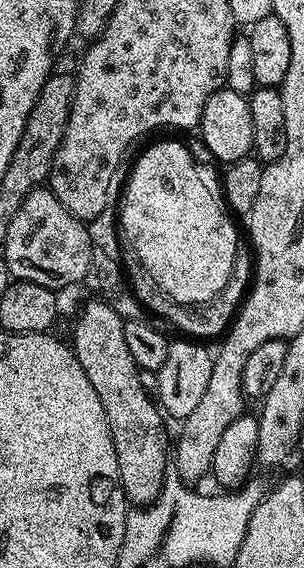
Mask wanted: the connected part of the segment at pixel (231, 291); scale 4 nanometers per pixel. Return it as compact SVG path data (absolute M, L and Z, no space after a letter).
M245 245L238 246L237 256L231 269L231 277L227 277L227 285L223 285L223 289L219 289L219 293L215 293L215 297L211 297L211 301L203 301L196 305L180 303L165 294L155 281L155 277L151 277L151 273L147 273L147 269L136 257L130 258L130 263L127 263L127 278L129 287L135 293L137 300L152 315L163 317L174 328L178 327L181 330L178 332L182 336L192 337L197 341L210 341L209 339L215 338L214 340L216 340L218 337L224 336L225 332L229 330L237 312L241 310L241 304L251 286L254 270L255 259L250 248Z

